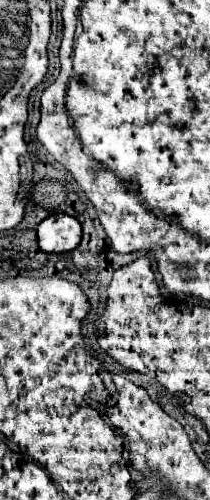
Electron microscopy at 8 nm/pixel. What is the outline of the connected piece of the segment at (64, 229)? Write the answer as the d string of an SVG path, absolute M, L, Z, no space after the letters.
M51 214L47 216L37 230L39 248L43 252L71 252L81 242L81 224L69 214Z

